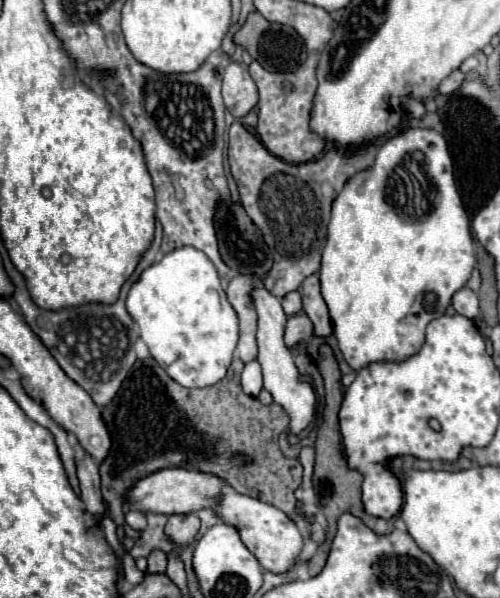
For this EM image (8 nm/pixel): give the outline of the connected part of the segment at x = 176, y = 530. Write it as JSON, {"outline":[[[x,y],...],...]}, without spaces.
{"outline":[[[188,513],[188,515],[170,515],[168,525],[166,525],[166,533],[172,537],[174,543],[178,545],[188,545],[194,541],[194,535],[200,529],[200,519],[196,513]]]}

